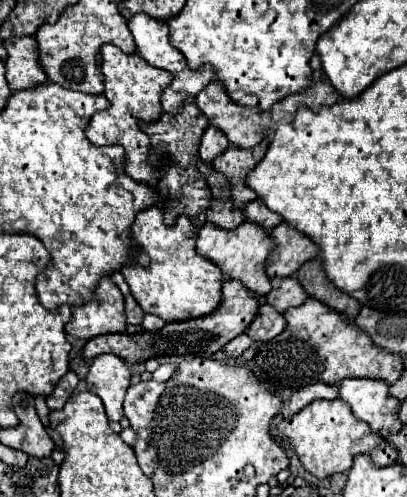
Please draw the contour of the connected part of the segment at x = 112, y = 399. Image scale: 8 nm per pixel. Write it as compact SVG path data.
M102 354L96 356L90 362L90 370L86 374L86 388L100 396L104 402L108 420L120 420L122 418L122 402L126 388L130 386L130 370L126 362L122 362L114 354Z

